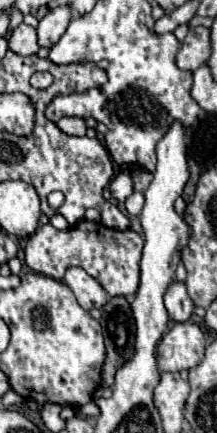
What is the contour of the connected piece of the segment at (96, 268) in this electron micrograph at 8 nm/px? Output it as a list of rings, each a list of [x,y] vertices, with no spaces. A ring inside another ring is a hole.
[[[84,219],[72,225],[68,231],[58,231],[52,225],[40,225],[36,233],[28,237],[24,253],[26,253],[26,265],[34,273],[62,281],[66,269],[76,265],[82,267],[88,275],[92,275],[108,291],[108,295],[130,297],[138,289],[142,247],[144,239],[132,229],[114,231],[104,227],[102,223],[92,223]]]

